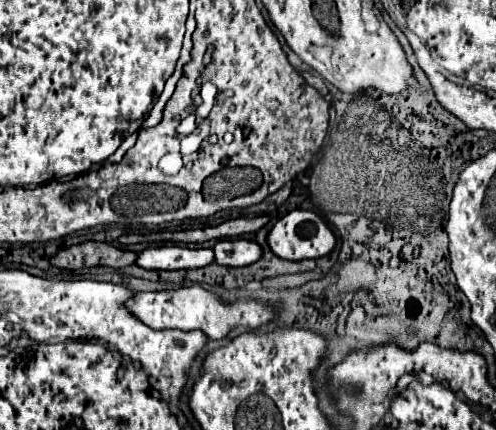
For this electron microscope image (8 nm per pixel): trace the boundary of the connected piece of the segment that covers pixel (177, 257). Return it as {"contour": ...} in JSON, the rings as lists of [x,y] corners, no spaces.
{"contour":[[[161,245],[149,247],[139,253],[137,265],[143,269],[199,269],[213,263],[213,249],[207,247],[181,247]]]}

